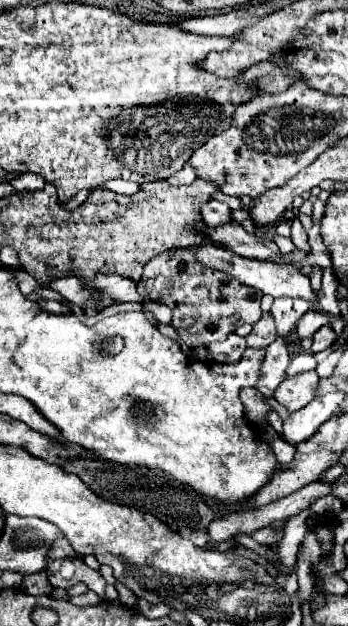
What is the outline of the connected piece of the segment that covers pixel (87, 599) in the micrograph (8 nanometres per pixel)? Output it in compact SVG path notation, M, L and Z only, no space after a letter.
M88 591L84 595L70 597L70 603L74 603L74 605L98 605L98 603L102 603L102 597L96 595L94 591Z

